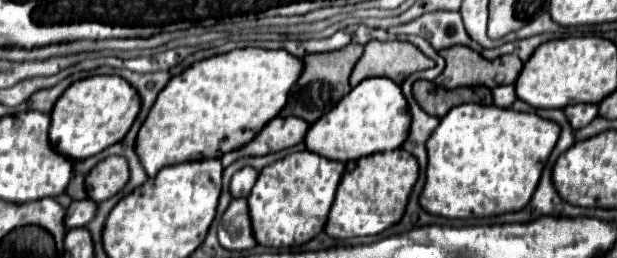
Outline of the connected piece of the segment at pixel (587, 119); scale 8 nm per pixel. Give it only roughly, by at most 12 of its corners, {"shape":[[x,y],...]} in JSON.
{"shape":[[591,103],[565,107],[573,129],[589,125],[599,115]]}

